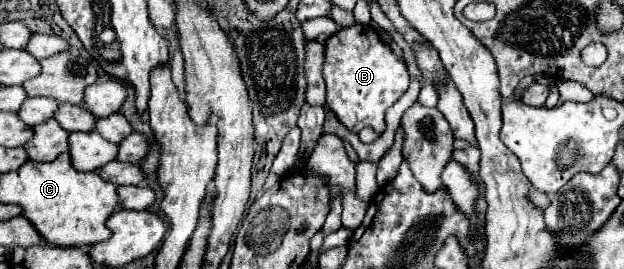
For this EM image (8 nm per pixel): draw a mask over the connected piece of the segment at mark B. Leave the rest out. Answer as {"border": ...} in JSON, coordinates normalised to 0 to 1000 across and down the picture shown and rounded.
{"border":[[[575,86],[553,100],[524,145],[518,294],[524,316],[524,390],[563,494],[575,494],[582,472],[614,494],[617,413],[639,375],[655,323],[652,249],[607,145],[601,108]]]}

